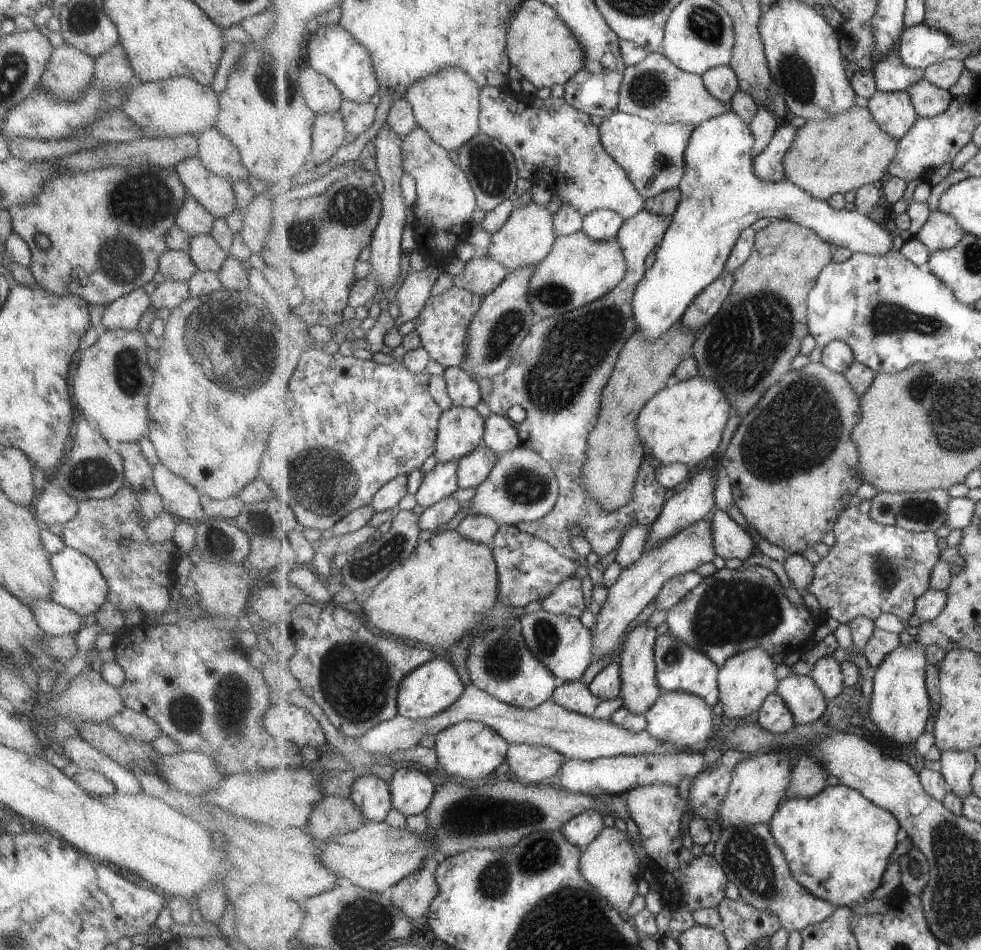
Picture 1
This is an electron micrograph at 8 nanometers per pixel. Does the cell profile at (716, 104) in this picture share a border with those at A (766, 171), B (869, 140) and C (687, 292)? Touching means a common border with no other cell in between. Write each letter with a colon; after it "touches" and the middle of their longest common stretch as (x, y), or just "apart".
A: apart
B: apart
C: touches (713, 116)

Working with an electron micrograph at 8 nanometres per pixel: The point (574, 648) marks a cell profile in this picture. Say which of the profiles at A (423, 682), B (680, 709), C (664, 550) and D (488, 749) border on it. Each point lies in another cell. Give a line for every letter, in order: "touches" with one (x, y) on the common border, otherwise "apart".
A: apart
B: apart
C: touches (593, 644)
D: apart

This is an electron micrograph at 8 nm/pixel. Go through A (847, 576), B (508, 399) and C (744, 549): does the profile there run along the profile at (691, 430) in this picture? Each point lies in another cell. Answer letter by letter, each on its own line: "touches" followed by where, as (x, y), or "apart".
A: apart
B: touches (654, 458)
C: apart

